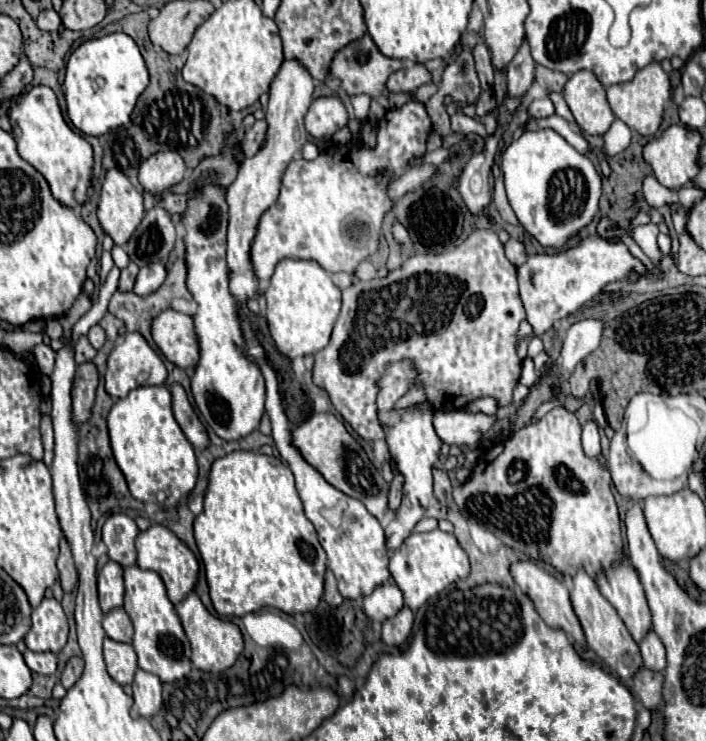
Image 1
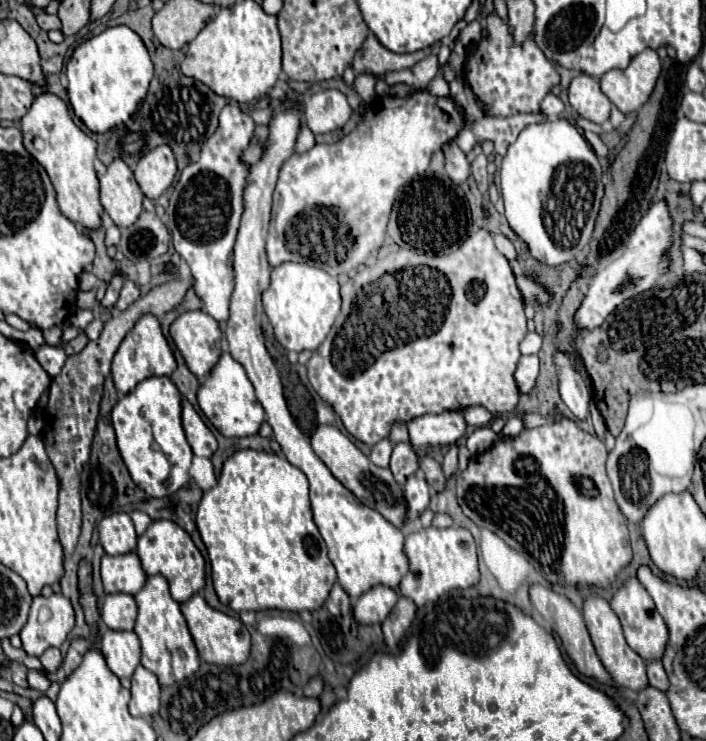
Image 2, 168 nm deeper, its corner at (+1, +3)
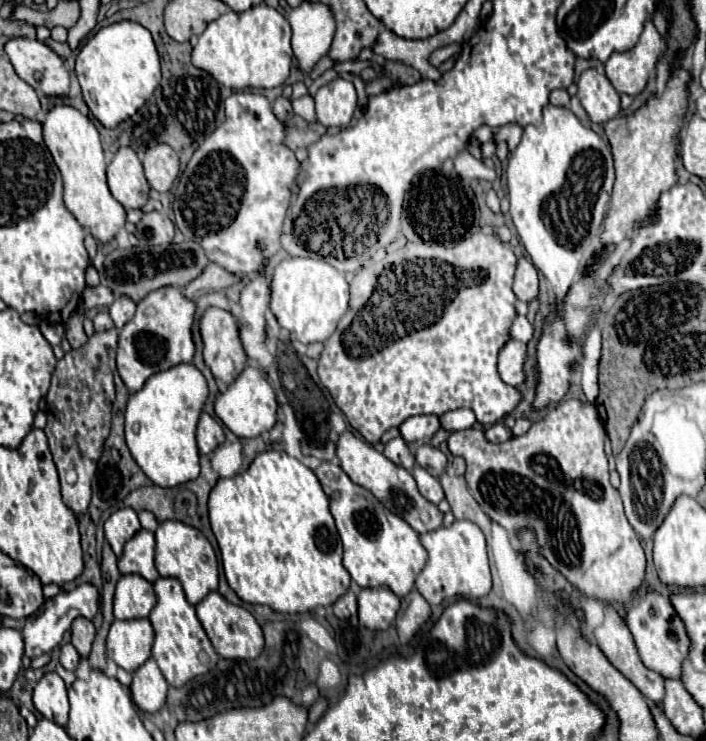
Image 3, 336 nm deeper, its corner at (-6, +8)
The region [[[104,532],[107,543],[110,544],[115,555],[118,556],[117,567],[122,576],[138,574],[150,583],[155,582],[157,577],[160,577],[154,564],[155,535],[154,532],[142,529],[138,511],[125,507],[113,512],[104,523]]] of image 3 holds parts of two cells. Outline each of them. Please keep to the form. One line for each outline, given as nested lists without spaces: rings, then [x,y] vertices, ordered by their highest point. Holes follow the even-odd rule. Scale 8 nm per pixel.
[[[129,507],[113,512],[104,523],[104,536],[117,556],[121,556],[125,543],[131,540],[139,530],[142,530],[142,526],[138,511]]]
[[[145,529],[139,530],[131,540],[125,543],[117,567],[122,576],[138,574],[147,582],[155,582],[160,577],[154,564],[155,535]]]

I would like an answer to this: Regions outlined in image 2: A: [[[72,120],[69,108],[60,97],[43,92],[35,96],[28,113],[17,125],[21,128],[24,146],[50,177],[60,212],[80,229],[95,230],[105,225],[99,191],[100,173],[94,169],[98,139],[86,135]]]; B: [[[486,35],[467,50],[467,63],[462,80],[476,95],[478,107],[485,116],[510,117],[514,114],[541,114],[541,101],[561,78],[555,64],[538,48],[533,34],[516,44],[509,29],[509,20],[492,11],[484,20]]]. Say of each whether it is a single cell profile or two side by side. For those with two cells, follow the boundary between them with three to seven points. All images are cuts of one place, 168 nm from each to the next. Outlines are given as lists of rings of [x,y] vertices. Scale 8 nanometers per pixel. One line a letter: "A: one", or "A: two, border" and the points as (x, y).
A: one
B: one

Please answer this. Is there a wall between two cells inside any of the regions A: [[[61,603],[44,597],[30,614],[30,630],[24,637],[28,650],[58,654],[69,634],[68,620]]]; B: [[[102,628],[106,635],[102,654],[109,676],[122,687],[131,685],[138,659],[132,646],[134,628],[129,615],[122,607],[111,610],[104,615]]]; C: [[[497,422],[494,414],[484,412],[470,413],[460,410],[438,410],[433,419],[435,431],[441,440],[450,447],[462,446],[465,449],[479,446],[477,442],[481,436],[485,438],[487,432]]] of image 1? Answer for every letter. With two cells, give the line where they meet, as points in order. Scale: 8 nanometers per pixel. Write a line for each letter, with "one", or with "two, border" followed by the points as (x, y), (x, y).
A: one
B: two, border (106, 637), (108, 636), (116, 641), (131, 644)
C: one

